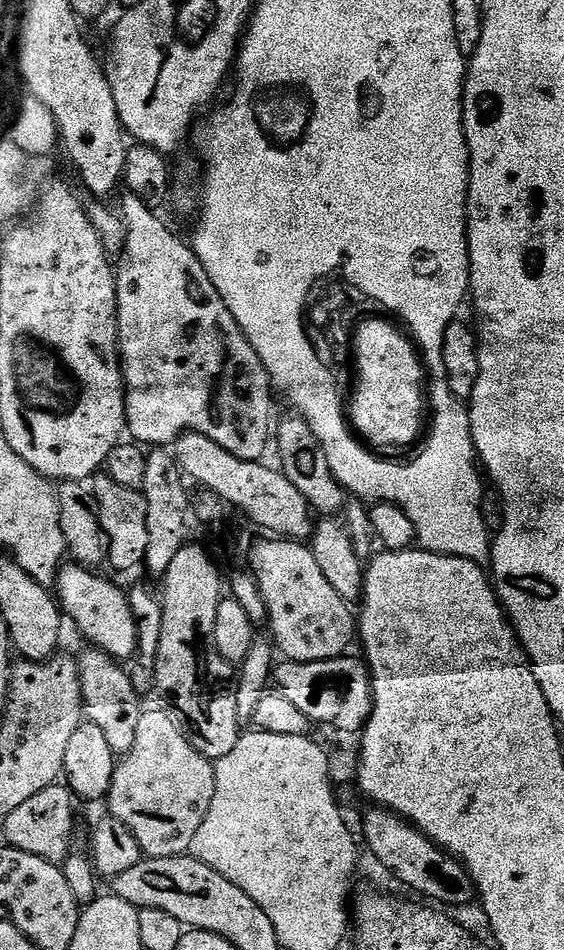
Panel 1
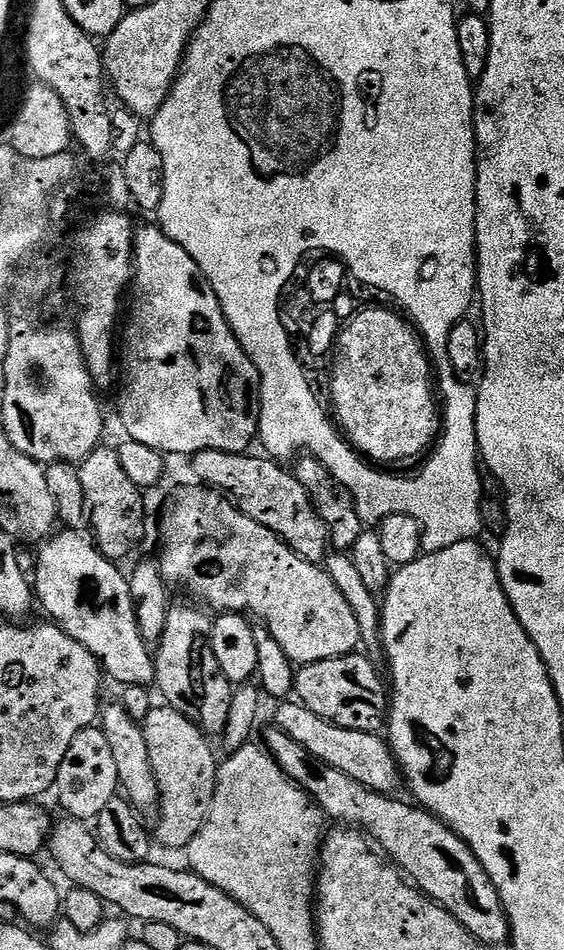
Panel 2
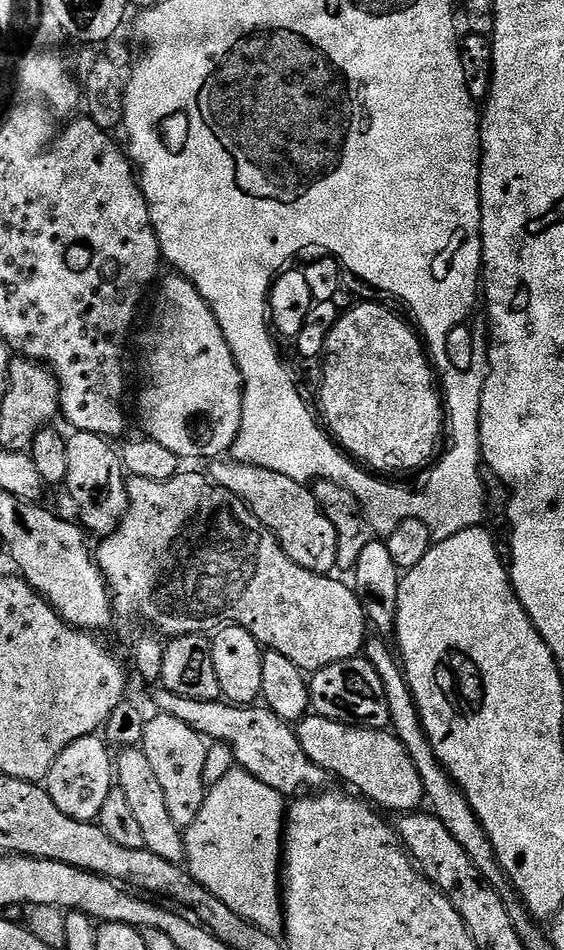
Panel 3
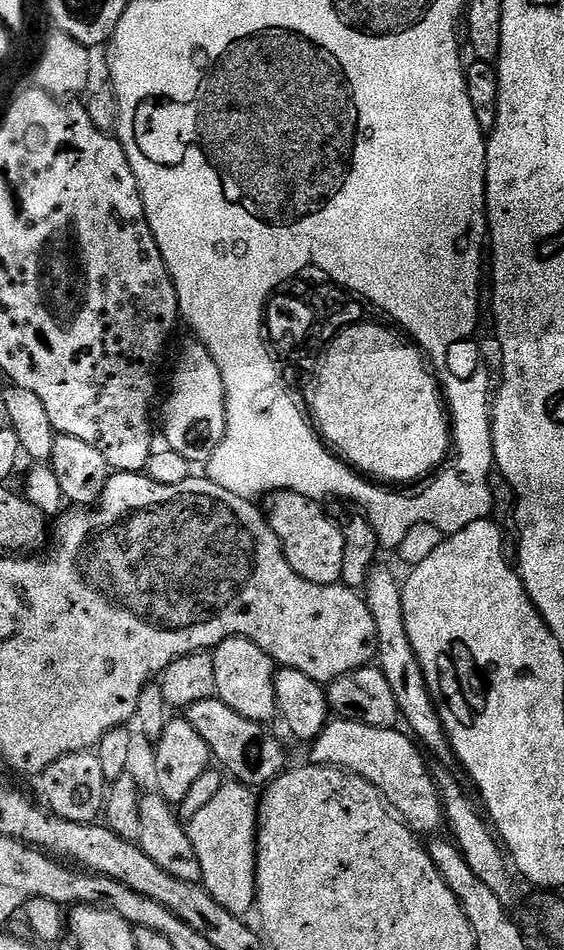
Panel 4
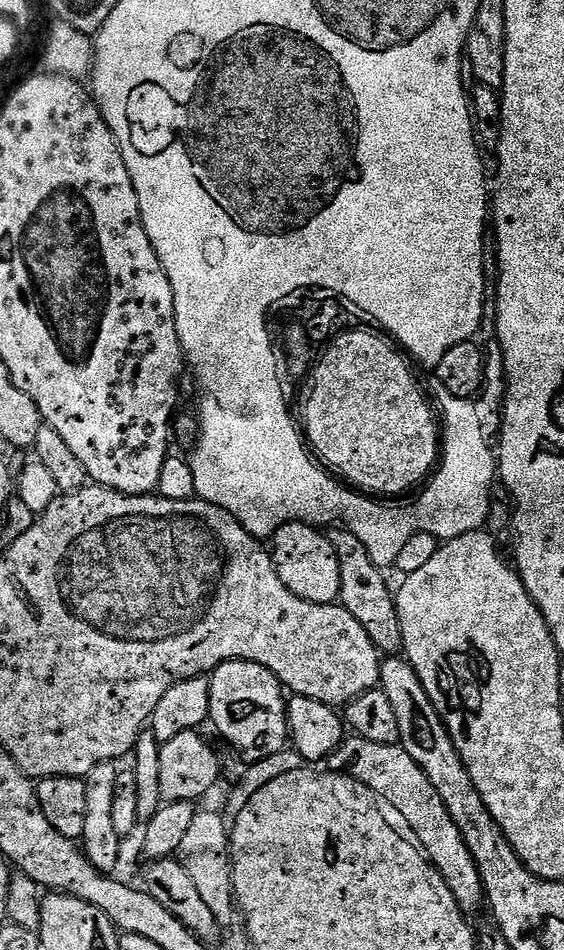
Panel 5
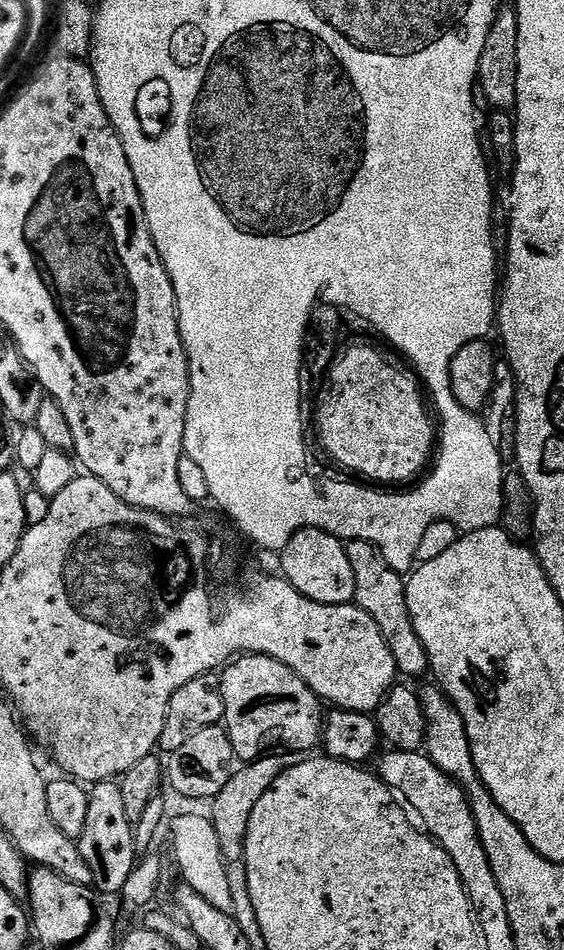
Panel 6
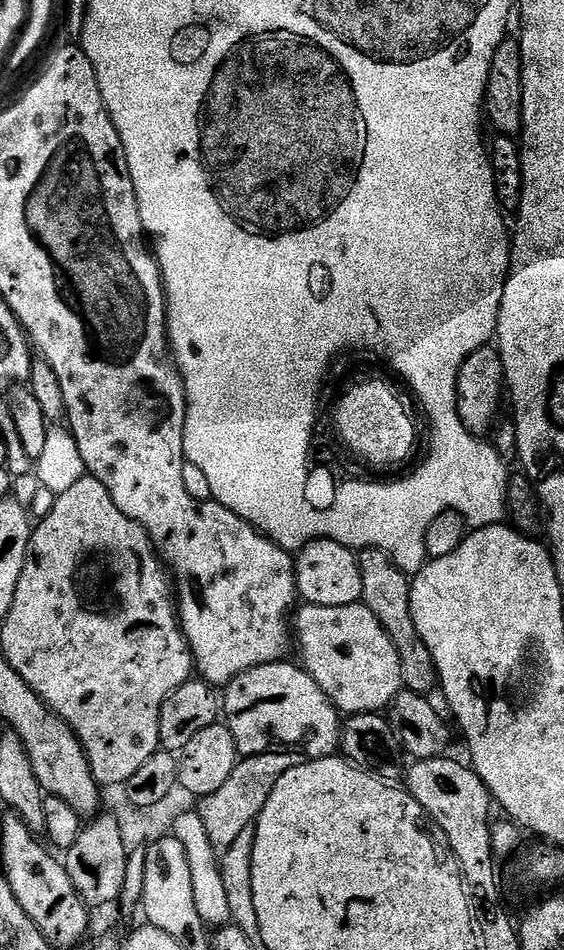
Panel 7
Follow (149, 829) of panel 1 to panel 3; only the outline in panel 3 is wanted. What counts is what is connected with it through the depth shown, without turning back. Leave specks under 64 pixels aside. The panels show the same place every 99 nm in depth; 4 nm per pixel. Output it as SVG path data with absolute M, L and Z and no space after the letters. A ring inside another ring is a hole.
M163 714L153 715L144 725L142 747L154 775L162 786L162 794L166 794L166 807L170 810L170 818L181 828L189 828L198 818L198 810L202 810L202 802L206 795L203 771L206 770L206 754L209 741L200 736L186 722L178 722L178 718L170 718Z

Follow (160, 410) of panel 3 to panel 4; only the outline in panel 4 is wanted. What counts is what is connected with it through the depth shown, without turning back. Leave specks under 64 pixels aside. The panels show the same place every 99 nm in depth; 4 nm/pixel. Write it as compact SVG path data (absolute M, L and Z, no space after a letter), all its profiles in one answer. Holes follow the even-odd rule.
M193 342L185 346L184 353L172 372L172 389L169 390L168 401L164 404L164 436L168 439L167 447L188 460L192 466L204 466L214 454L214 450L218 450L225 434L226 394L222 386L222 374L206 345Z

